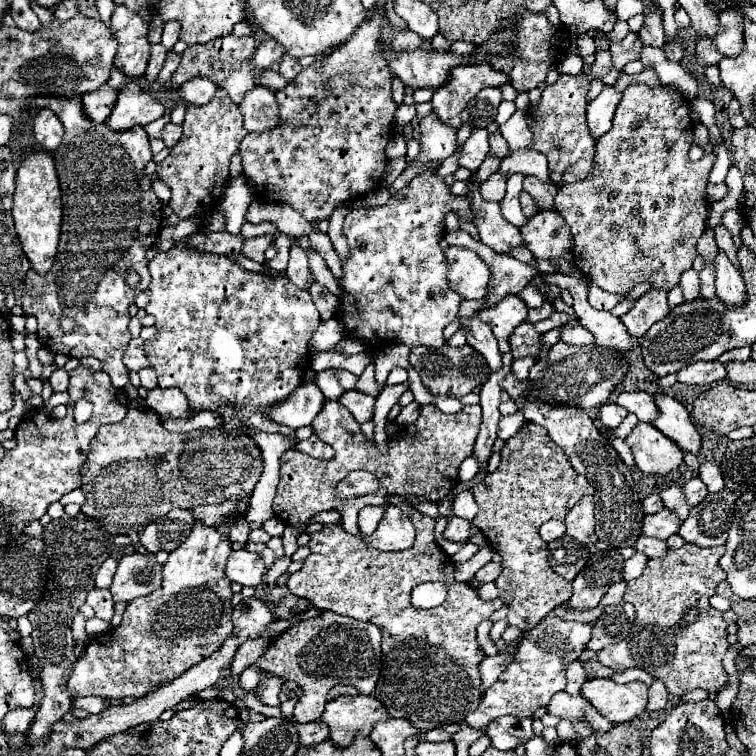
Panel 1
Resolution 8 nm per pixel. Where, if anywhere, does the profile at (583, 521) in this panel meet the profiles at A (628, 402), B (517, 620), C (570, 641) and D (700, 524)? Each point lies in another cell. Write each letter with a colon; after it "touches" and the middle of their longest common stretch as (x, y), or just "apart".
A: apart
B: touches (576, 503)
C: apart
D: apart

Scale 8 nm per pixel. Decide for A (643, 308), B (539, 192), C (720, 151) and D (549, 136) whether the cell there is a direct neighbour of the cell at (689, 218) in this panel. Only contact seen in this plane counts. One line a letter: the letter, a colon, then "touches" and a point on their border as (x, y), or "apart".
A: touches (660, 287)
B: touches (555, 199)
C: touches (712, 167)
D: touches (592, 170)

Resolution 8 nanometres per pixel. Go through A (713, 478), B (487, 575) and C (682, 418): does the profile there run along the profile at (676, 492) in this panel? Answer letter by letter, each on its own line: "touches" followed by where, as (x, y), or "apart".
A: apart
B: apart
C: apart

